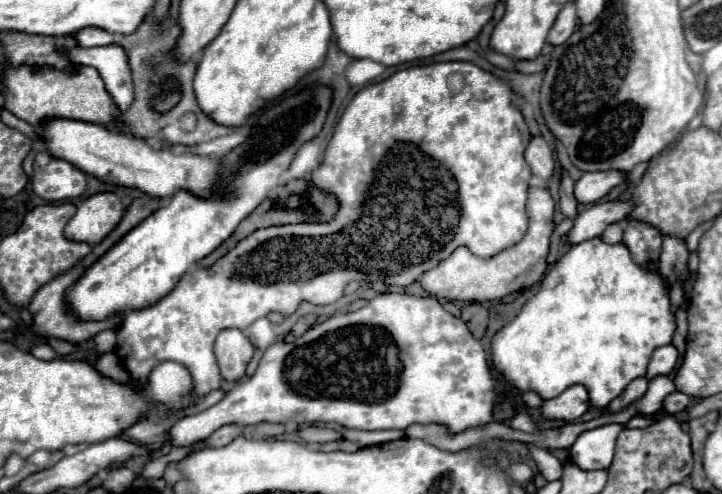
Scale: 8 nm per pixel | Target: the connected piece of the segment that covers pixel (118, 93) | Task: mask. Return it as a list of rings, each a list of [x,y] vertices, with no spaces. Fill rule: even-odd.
[[[118,45],[90,47],[90,49],[68,47],[64,49],[64,55],[72,63],[94,67],[100,73],[100,77],[104,79],[106,91],[110,93],[114,105],[120,111],[126,111],[130,107],[130,103],[134,101],[134,87],[132,87],[128,59],[122,47]]]

